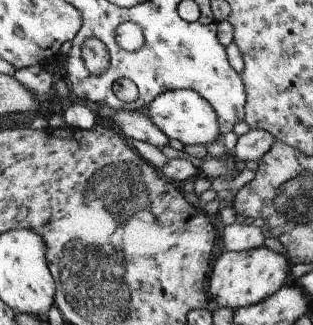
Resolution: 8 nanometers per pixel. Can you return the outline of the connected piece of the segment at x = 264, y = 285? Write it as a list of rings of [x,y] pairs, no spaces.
[[[267,246],[249,248],[240,251],[223,251],[213,265],[210,276],[209,300],[212,306],[233,308],[246,308],[261,300],[267,299],[276,291],[279,291],[287,281],[287,273],[291,272],[291,263],[287,255],[277,253]]]

